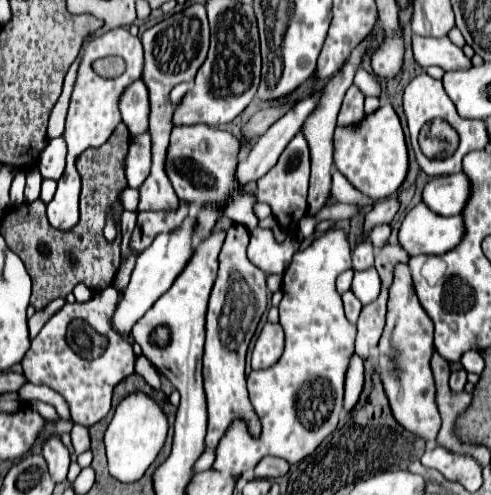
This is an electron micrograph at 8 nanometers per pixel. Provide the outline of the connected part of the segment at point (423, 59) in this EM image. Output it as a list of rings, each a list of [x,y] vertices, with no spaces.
[[[412,36],[412,52],[416,64],[426,70],[428,66],[440,66],[444,70],[462,70],[470,68],[470,58],[464,56],[462,48],[450,42],[450,38],[424,38],[424,36]]]

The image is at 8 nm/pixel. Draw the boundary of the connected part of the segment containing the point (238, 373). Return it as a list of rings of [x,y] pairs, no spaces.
[[[232,224],[228,228],[224,246],[218,256],[218,276],[214,280],[208,312],[206,312],[206,346],[204,346],[204,392],[206,392],[206,408],[208,408],[208,434],[206,448],[214,450],[222,432],[230,426],[234,416],[246,416],[250,424],[250,432],[258,434],[258,418],[250,408],[246,376],[244,376],[244,358],[246,358],[250,340],[256,332],[256,326],[268,304],[266,290],[266,274],[258,272],[254,264],[250,264],[246,256],[248,230],[240,224]]]

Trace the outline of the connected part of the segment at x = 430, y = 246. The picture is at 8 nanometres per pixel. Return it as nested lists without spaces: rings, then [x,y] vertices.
[[[424,204],[414,206],[400,224],[398,242],[410,254],[442,254],[462,240],[460,216],[438,216]]]

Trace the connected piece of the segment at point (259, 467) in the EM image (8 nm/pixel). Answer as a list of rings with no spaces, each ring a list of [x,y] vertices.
[[[266,456],[264,460],[260,460],[254,468],[254,474],[258,478],[278,478],[278,476],[284,476],[288,472],[290,464],[286,460],[278,460],[274,456]]]

